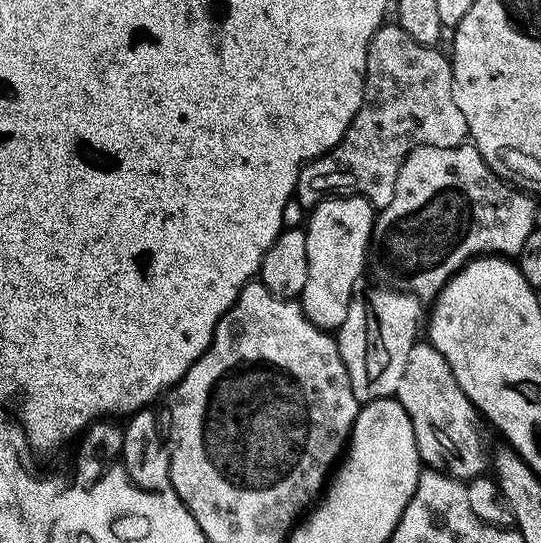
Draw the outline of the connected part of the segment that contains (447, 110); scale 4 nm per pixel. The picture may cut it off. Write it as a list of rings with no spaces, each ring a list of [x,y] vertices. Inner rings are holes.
[[[381,24],[374,32],[374,36],[368,45],[368,74],[364,77],[364,99],[358,108],[358,112],[354,116],[354,120],[348,125],[348,131],[342,136],[342,140],[334,149],[328,150],[325,154],[321,154],[319,158],[312,159],[311,162],[305,162],[300,175],[296,181],[296,199],[304,205],[305,208],[314,208],[319,202],[323,202],[329,196],[359,196],[368,199],[373,207],[383,208],[386,204],[390,204],[390,200],[394,200],[394,184],[398,180],[398,172],[402,168],[404,158],[415,146],[427,146],[432,143],[439,144],[444,148],[461,145],[468,138],[468,125],[466,124],[466,116],[462,116],[462,108],[458,108],[458,104],[454,100],[454,92],[450,89],[452,84],[452,67],[449,59],[444,58],[437,51],[437,47],[424,46],[414,40],[412,36],[406,33],[398,24]]]

